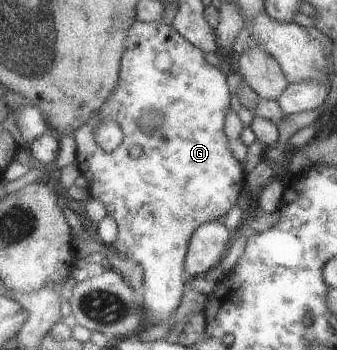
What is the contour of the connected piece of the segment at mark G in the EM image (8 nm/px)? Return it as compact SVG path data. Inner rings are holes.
M136 19L129 31L128 48L121 61L116 91L99 109L97 116L73 134L77 143L75 163L88 181L90 198L105 203L109 217L120 227L112 247L124 257L138 262L143 269L143 287L140 292L145 305L146 328L171 318L180 308L188 287L185 261L194 233L208 222L223 221L245 191L247 171L243 163L234 157L230 141L224 133L233 95L228 87L227 73L225 67L210 65L202 49L182 37L173 24L162 21L148 23ZM145 112L157 112L161 116L155 128L141 126L139 120ZM101 121L115 121L123 129L124 139L112 151L106 151L96 141L95 133ZM134 147L141 149L137 157L130 155Z

